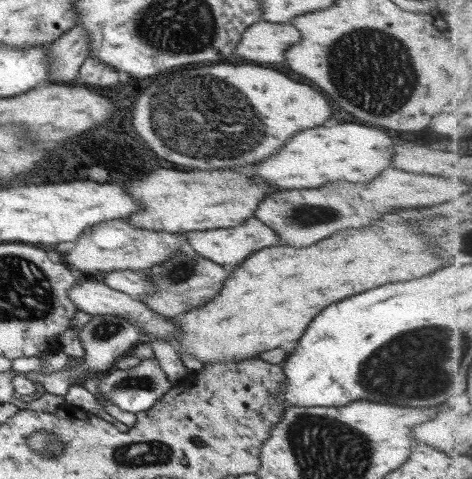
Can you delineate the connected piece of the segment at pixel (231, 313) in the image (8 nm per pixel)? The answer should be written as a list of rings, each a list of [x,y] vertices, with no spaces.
[[[385,218],[380,221],[374,222],[372,225],[366,225],[366,227],[360,227],[360,229],[348,229],[348,231],[340,231],[340,233],[334,233],[332,237],[324,239],[324,241],[318,241],[316,245],[308,245],[308,247],[300,247],[300,249],[292,249],[292,247],[266,247],[262,250],[256,251],[254,254],[247,257],[242,263],[228,267],[228,278],[224,282],[224,286],[220,286],[219,293],[216,297],[213,297],[210,301],[206,301],[204,306],[194,308],[188,312],[180,315],[179,322],[181,323],[182,338],[178,340],[173,346],[177,356],[182,360],[183,357],[192,355],[199,362],[202,362],[205,366],[215,364],[216,362],[230,362],[232,358],[238,359],[254,359],[258,357],[260,353],[268,350],[273,350],[280,347],[292,347],[302,338],[303,333],[308,329],[308,325],[312,323],[314,315],[318,315],[322,309],[326,309],[330,303],[336,303],[336,301],[342,301],[344,297],[352,297],[356,293],[362,293],[364,289],[374,289],[376,285],[384,285],[384,283],[396,283],[396,281],[408,281],[408,279],[414,279],[414,277],[424,277],[428,273],[434,273],[436,269],[441,269],[444,266],[444,261],[439,256],[439,253],[432,247],[428,247],[426,239],[422,233],[418,233],[416,229],[408,227],[403,220],[394,220]]]

